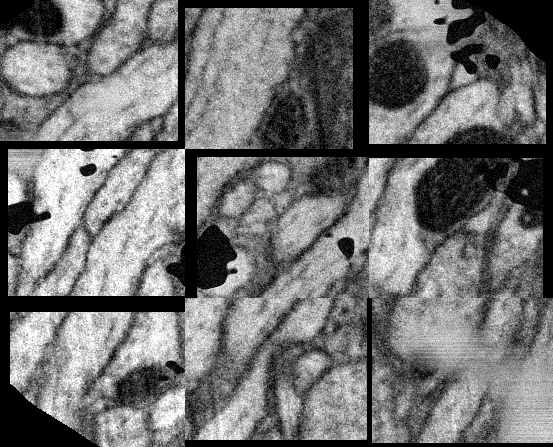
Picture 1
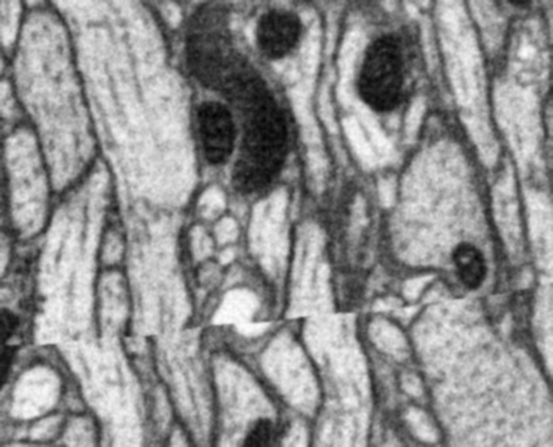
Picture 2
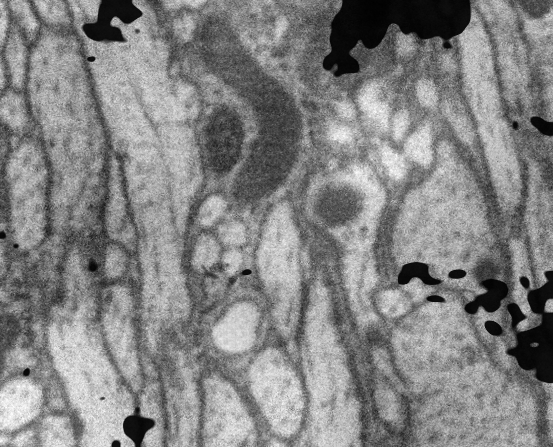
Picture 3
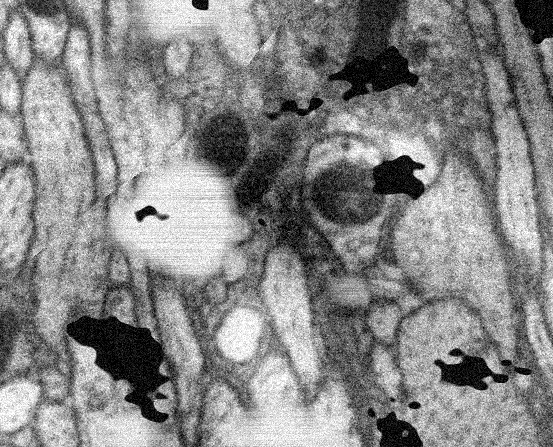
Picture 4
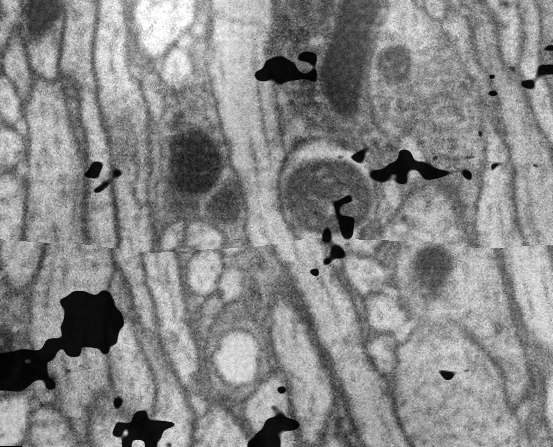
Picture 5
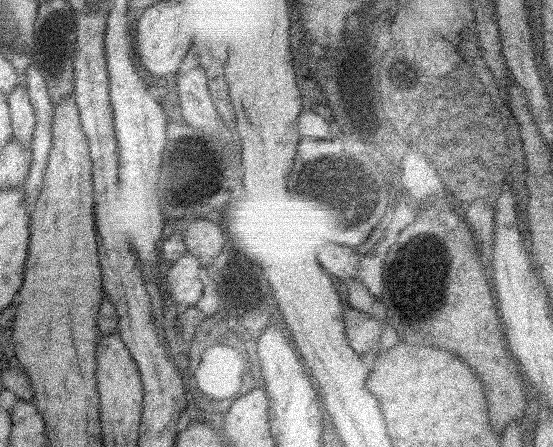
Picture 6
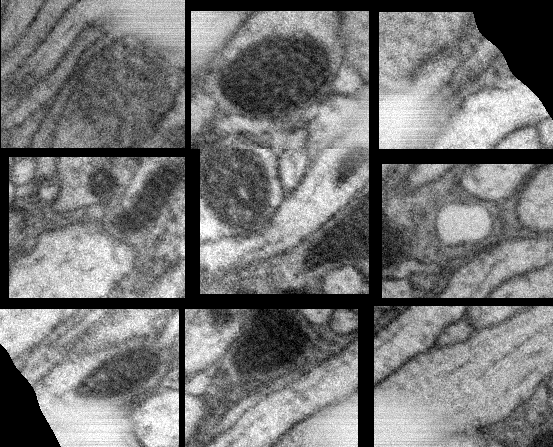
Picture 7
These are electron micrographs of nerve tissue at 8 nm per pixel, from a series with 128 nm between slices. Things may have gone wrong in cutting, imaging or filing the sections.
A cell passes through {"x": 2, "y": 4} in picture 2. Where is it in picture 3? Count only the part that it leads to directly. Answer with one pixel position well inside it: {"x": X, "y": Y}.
{"x": 14, "y": 52}

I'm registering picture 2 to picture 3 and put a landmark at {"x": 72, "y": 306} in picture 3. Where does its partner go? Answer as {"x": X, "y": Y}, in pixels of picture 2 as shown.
{"x": 61, "y": 307}

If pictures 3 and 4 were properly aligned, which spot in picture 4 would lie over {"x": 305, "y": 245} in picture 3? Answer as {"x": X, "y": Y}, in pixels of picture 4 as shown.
{"x": 313, "y": 237}

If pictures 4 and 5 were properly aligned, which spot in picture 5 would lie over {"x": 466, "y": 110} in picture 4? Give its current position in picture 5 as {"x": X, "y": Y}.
{"x": 446, "y": 118}

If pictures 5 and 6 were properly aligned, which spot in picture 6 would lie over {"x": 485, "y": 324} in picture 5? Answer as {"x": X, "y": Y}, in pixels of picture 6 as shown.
{"x": 473, "y": 324}

